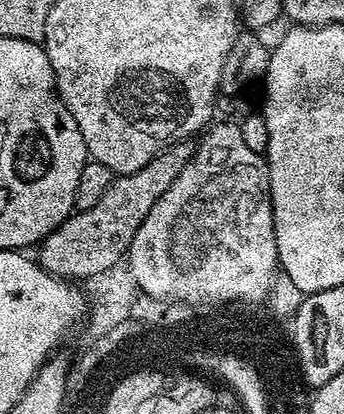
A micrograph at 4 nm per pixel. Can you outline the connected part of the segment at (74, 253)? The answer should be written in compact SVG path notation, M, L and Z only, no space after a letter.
M184 140L165 148L145 168L132 174L120 174L109 184L109 189L93 208L72 213L71 217L58 226L49 236L38 243L37 261L46 274L60 280L92 280L99 272L110 268L113 264L126 259L128 250L133 245L133 236L137 236L137 228L141 228L141 220L149 216L149 208L157 204L157 200L165 192L169 192L169 184L181 176L181 168L189 164L195 154L196 143Z

